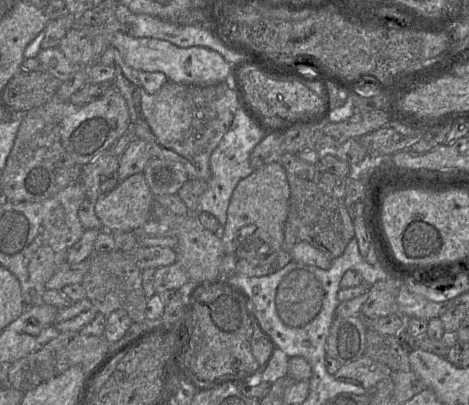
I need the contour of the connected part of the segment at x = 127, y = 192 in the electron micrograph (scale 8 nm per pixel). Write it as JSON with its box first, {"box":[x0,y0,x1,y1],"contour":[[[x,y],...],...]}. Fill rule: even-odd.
{"box":[95,173,154,231],"contour":[[[143,173],[134,174],[95,202],[103,229],[133,231],[151,218],[154,195]]]}

